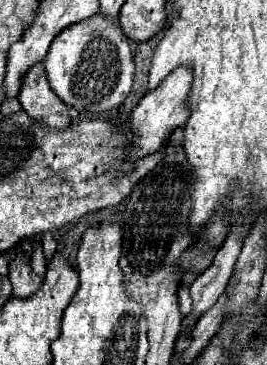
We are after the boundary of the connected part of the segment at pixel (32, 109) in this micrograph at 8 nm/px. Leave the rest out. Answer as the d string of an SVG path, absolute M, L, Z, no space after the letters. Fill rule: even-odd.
M43 62L35 64L23 78L21 92L19 92L19 102L23 110L37 120L43 120L45 124L65 130L73 124L73 118L69 114L69 108L51 92L47 78L45 78L45 68Z

